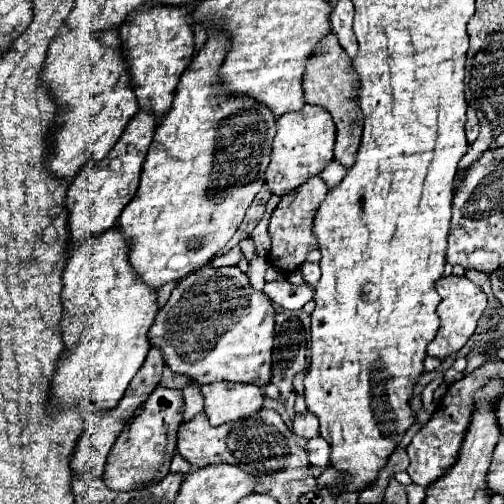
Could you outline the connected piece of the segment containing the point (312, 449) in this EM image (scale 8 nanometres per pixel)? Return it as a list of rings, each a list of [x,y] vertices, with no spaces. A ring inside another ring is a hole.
[[[322,437],[308,441],[308,461],[316,467],[328,467],[328,441]]]

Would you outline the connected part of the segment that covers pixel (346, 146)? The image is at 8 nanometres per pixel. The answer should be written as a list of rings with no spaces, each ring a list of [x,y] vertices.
[[[330,31],[324,39],[320,39],[320,47],[316,47],[316,55],[308,57],[308,67],[304,71],[304,99],[306,103],[324,107],[332,115],[336,123],[334,155],[344,167],[350,167],[354,163],[362,137],[362,111],[352,95],[354,87],[356,87],[356,79],[352,73],[352,59],[340,47],[336,33]]]

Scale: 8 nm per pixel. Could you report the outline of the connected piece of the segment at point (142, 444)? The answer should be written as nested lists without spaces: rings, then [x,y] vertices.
[[[156,387],[144,405],[138,407],[138,415],[118,435],[102,475],[104,483],[114,491],[130,491],[148,483],[158,483],[170,471],[170,459],[176,451],[176,431],[182,423],[184,401],[180,389]]]

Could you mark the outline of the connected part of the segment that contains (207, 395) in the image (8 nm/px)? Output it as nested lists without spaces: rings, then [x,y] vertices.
[[[230,381],[208,383],[202,385],[202,395],[206,399],[204,411],[212,427],[244,419],[264,407],[262,389],[252,383],[230,383]]]

